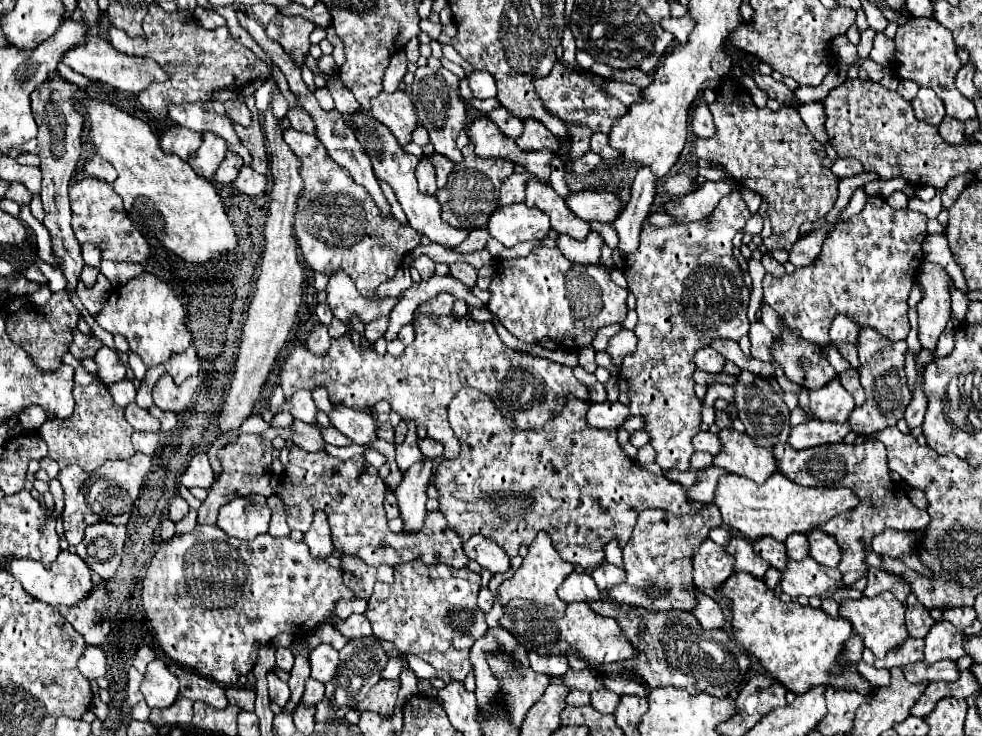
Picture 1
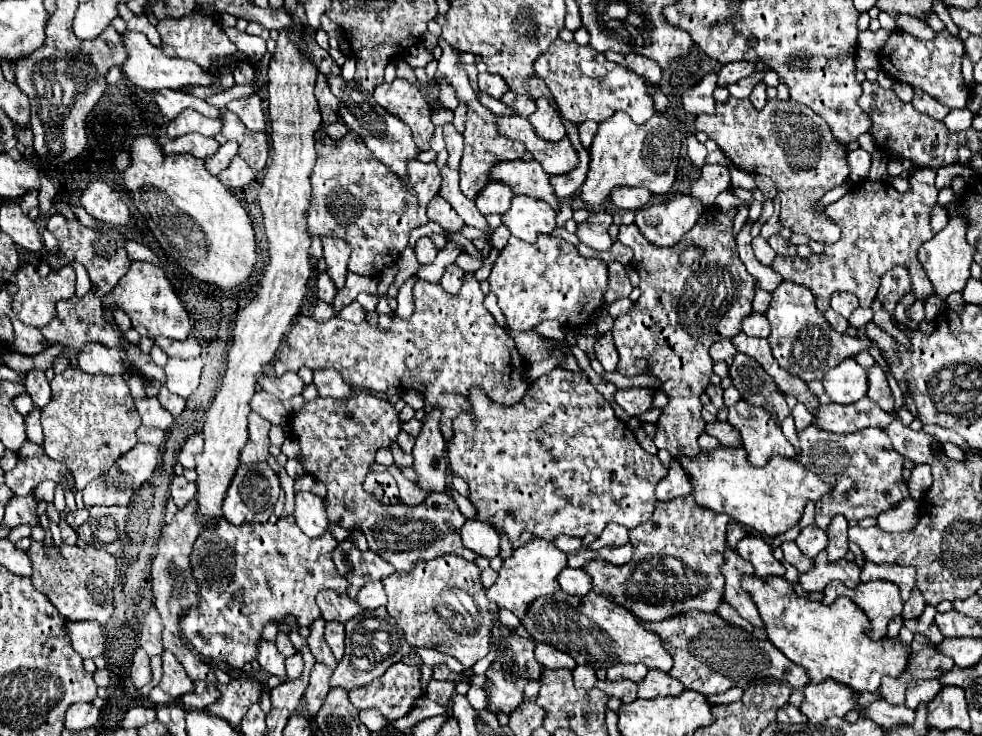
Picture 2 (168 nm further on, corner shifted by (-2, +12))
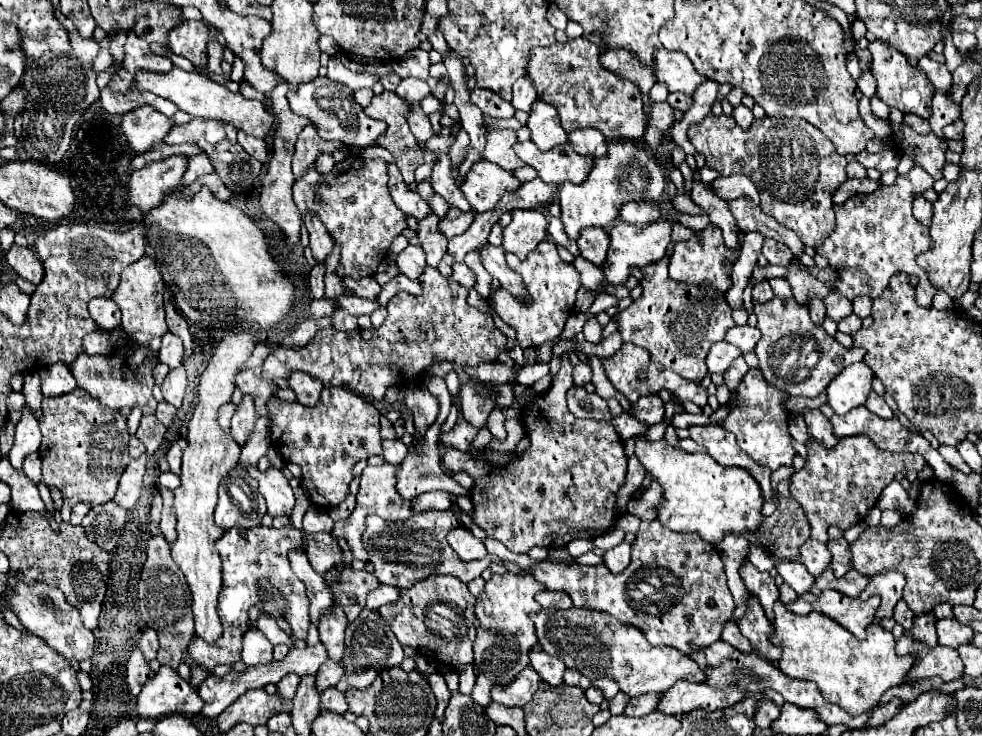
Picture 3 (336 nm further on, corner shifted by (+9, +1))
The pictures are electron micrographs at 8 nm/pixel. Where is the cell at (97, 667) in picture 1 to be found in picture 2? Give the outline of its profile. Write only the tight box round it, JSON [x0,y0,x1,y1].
[67,621,105,659]

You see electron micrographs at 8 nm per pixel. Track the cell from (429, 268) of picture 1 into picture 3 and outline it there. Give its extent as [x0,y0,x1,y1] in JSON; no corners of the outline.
[396,246,426,280]

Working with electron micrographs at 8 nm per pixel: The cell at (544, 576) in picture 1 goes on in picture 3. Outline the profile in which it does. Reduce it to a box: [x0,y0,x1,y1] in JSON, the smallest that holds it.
[472,572,544,706]

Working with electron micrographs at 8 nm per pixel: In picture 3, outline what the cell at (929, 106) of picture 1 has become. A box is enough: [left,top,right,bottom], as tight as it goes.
[904,114,930,134]

